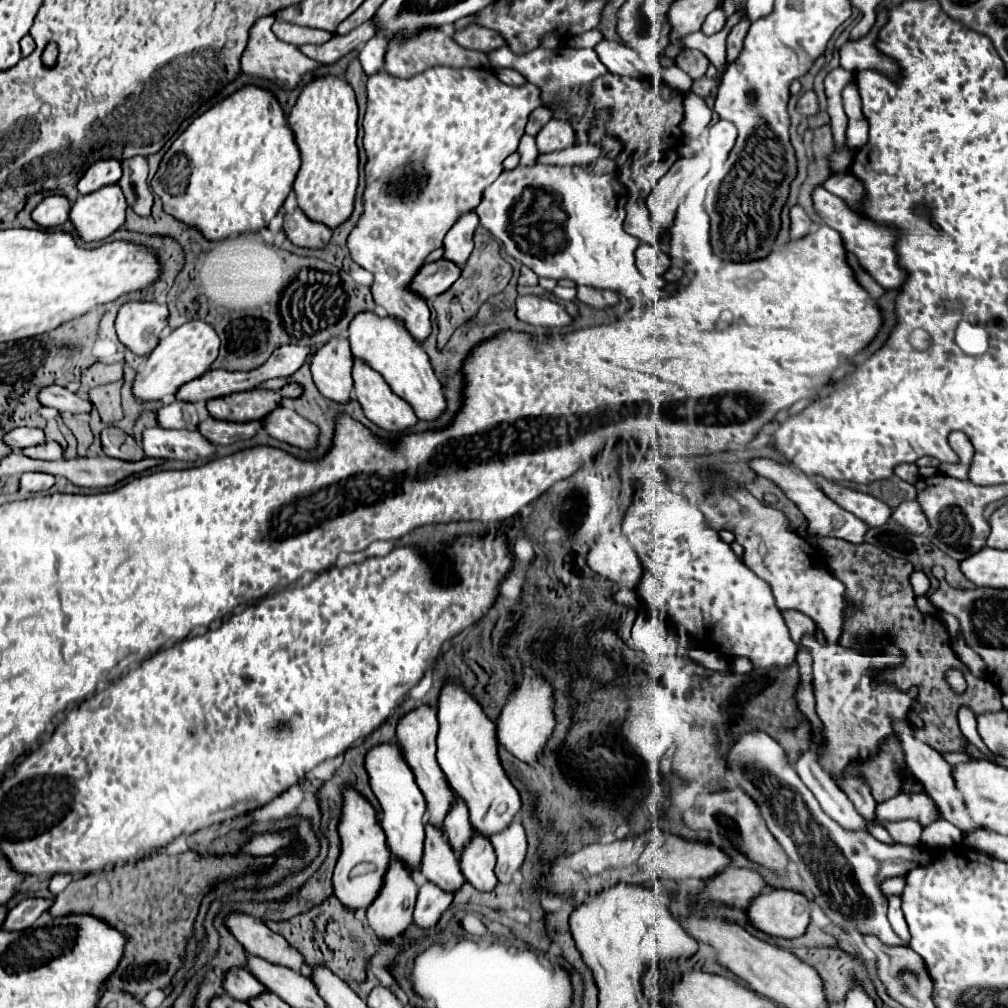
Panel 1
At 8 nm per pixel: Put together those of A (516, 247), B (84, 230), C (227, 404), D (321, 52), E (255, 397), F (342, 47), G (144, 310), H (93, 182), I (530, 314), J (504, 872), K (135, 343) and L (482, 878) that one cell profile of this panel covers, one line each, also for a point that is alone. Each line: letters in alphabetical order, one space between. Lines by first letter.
A
B
C E
D F
G K
H
I
J
L

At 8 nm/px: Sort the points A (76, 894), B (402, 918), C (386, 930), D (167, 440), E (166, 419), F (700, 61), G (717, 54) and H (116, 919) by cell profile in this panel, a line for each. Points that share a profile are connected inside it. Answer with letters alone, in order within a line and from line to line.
A H
B C
D
E
F
G

